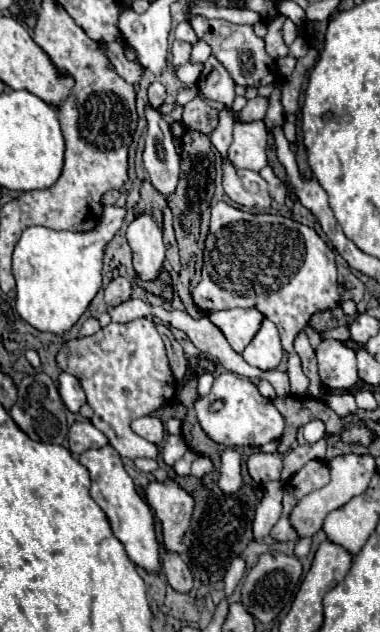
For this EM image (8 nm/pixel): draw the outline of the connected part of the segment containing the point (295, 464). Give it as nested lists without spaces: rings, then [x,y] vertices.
[[[321,438],[315,444],[301,444],[293,450],[289,450],[283,456],[283,476],[281,480],[289,480],[297,470],[301,470],[309,460],[325,460],[325,448],[327,448],[327,440]]]

